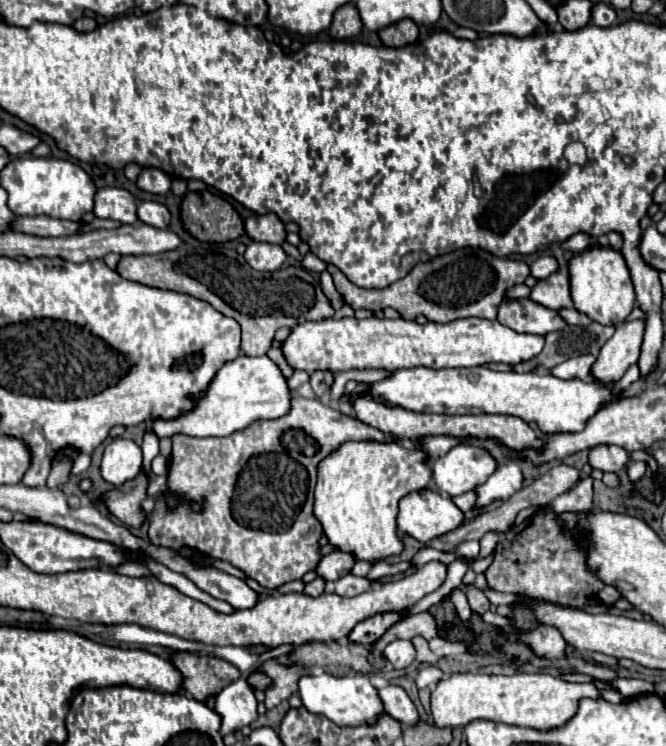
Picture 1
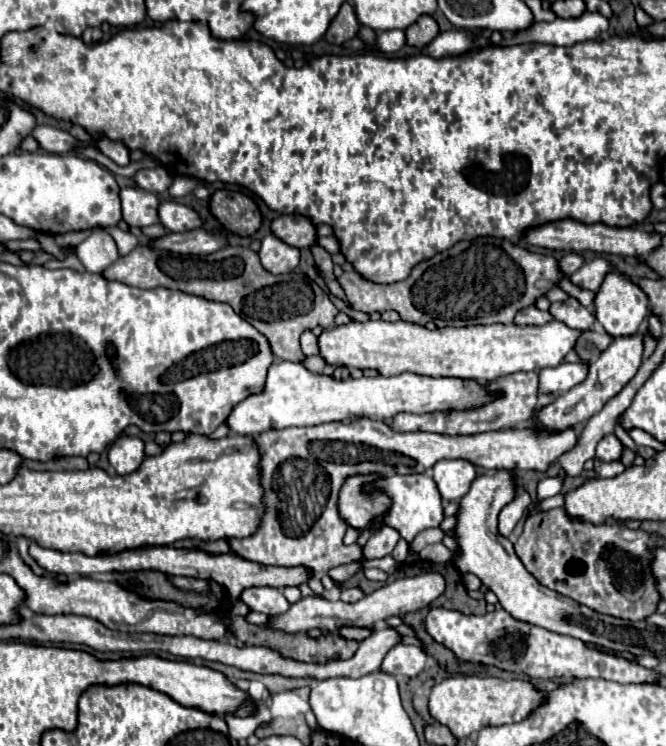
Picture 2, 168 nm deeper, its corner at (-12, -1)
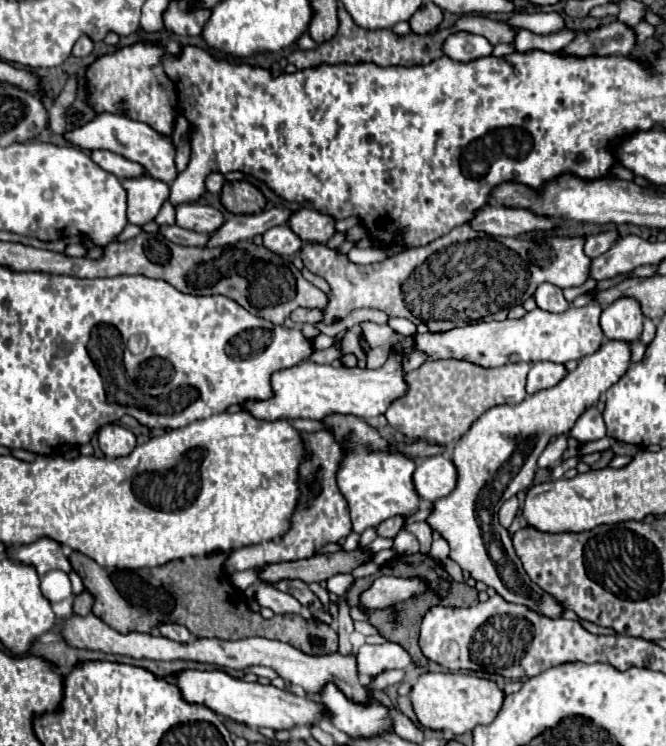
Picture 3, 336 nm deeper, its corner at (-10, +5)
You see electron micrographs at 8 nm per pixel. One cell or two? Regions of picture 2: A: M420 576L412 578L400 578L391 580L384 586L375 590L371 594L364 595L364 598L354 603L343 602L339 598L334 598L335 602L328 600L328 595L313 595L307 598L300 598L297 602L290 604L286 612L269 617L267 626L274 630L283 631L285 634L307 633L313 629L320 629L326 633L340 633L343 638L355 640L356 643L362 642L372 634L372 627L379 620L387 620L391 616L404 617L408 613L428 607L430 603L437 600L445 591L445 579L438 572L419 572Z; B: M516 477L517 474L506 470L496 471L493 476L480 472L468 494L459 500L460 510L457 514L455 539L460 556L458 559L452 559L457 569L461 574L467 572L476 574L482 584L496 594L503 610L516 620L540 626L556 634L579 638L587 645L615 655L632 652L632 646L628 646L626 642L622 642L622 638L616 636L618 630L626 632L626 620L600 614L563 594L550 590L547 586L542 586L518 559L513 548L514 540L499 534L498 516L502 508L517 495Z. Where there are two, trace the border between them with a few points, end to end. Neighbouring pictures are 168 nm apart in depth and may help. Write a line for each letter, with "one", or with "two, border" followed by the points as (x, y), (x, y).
A: two, border (371, 629), (369, 627), (346, 625), (339, 632)
B: one

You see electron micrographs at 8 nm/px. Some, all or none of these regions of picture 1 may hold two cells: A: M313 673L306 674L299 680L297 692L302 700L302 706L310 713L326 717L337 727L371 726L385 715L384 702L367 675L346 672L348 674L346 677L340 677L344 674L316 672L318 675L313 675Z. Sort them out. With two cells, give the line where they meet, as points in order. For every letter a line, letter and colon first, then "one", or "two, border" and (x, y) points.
A: one

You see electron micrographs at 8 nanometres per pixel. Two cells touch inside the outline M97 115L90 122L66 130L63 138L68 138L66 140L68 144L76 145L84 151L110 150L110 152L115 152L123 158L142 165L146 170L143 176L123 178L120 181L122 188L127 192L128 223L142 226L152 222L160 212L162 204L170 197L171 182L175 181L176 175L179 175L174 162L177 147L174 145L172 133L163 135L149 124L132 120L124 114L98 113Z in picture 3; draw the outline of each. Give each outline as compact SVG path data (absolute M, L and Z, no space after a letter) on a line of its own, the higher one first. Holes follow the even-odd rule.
M98 113L98 116L90 122L77 125L73 129L66 130L63 138L66 137L68 144L76 145L84 151L90 150L110 150L131 160L138 162L144 167L146 173L153 178L162 180L166 184L171 185L175 181L176 175L179 175L176 170L175 156L176 146L174 145L172 133L163 135L154 130L149 124L132 120L130 117L119 113Z
M144 173L143 176L123 178L122 188L127 192L127 219L129 224L142 226L156 218L162 204L170 197L170 185Z

